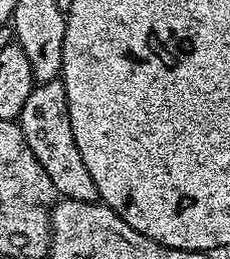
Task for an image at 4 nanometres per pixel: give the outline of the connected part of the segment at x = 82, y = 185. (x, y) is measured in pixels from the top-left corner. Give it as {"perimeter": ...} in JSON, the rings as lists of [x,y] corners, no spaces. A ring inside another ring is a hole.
{"perimeter":[[[60,78],[33,85],[30,96],[26,96],[26,104],[22,104],[18,125],[22,136],[26,136],[26,144],[30,144],[30,152],[34,152],[34,156],[38,156],[38,164],[46,168],[46,176],[50,176],[50,184],[54,184],[61,199],[69,198],[79,202],[100,201],[98,184],[94,184],[86,164],[82,164],[78,144],[74,144],[74,128],[70,128],[66,88]]]}

